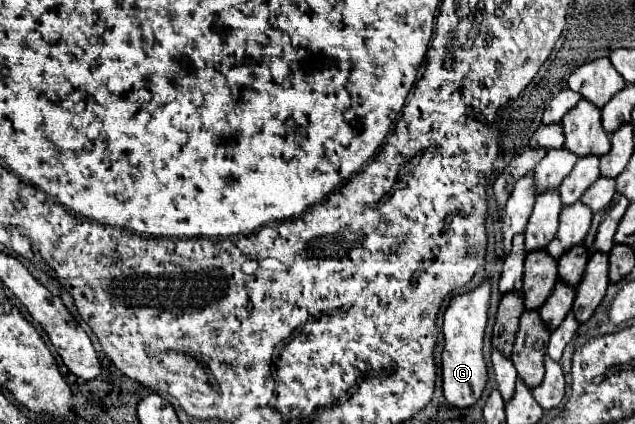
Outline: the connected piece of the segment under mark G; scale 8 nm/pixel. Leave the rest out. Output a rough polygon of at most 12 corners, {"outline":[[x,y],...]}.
{"outline":[[490,280],[444,312],[442,388],[454,408],[478,402]]}

